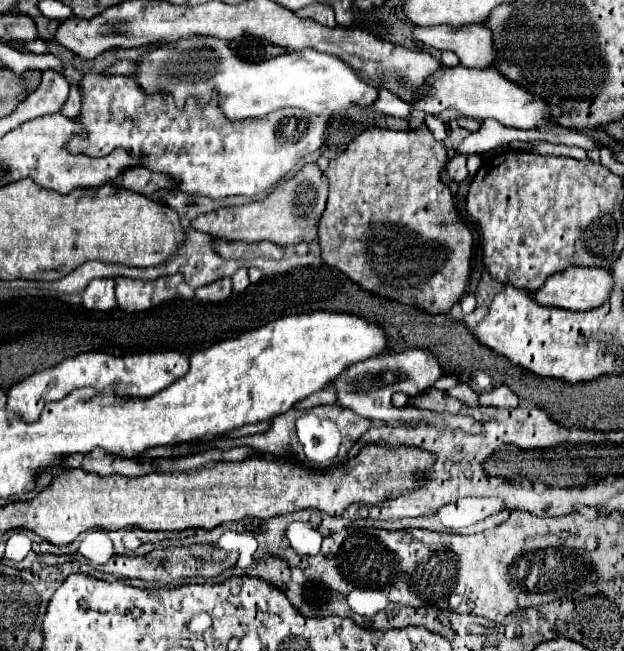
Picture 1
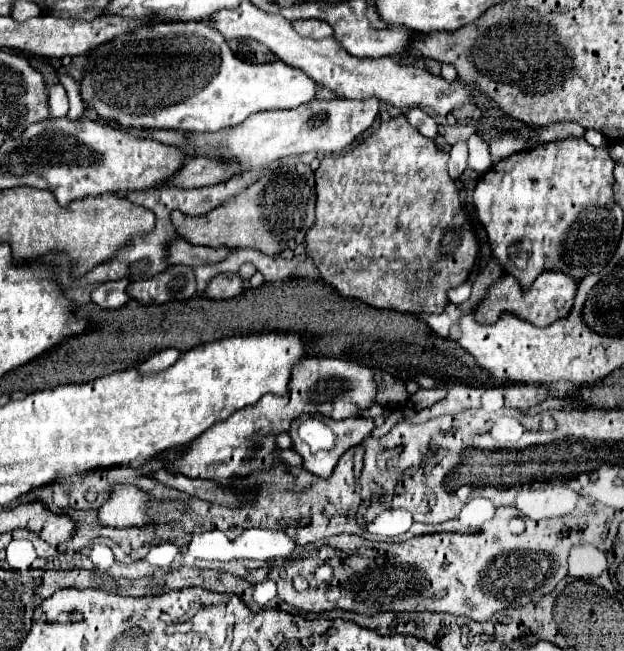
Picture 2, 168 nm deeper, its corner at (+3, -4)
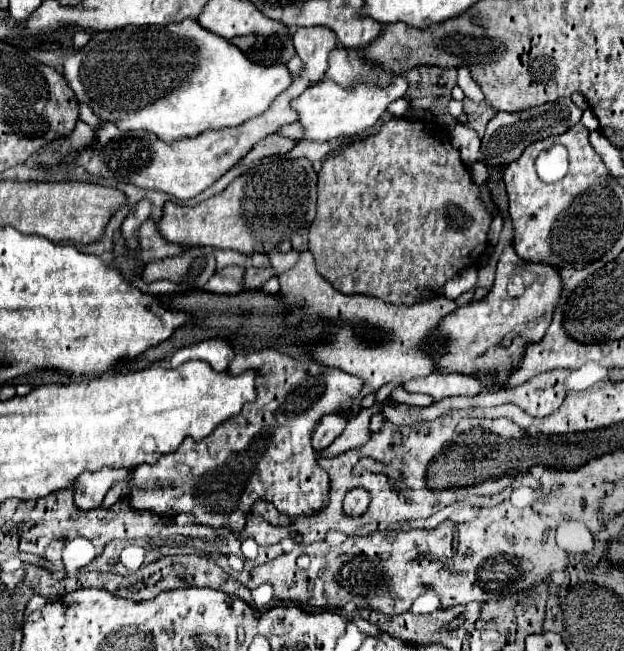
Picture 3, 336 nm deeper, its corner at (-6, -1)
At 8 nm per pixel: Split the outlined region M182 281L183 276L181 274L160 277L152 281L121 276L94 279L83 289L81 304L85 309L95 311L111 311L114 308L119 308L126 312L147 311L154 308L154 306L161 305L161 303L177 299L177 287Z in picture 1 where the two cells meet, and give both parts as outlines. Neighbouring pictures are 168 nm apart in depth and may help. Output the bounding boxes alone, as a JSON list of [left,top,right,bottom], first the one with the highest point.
[[113,274,183,312],[82,278,117,311]]

